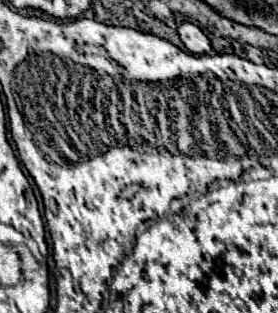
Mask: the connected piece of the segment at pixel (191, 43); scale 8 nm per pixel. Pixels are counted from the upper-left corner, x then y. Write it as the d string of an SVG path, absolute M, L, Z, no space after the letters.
M182 22L182 24L178 26L178 34L180 34L180 40L184 42L184 46L186 46L192 54L213 55L216 53L210 40L208 40L208 36L206 36L196 24L192 24L192 22Z

